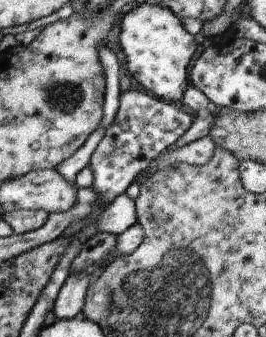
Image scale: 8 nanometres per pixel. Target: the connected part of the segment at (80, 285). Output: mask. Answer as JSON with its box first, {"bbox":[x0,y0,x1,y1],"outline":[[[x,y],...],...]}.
{"bbox":[53,272,99,320],"outline":[[[82,272],[69,275],[66,278],[53,305],[53,312],[58,320],[70,319],[81,314],[85,305],[88,286],[96,279],[98,274],[99,272],[95,272],[95,274]]]}

